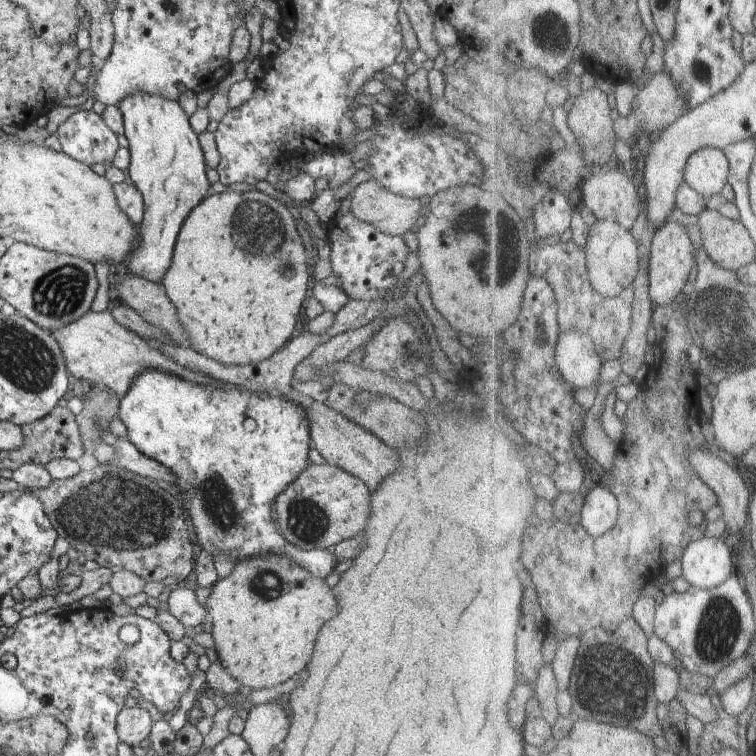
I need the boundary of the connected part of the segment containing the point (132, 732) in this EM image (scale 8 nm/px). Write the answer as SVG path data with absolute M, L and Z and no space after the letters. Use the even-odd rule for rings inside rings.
M137 706L125 708L117 717L116 733L120 742L128 746L139 746L142 740L149 737L153 721L150 712Z

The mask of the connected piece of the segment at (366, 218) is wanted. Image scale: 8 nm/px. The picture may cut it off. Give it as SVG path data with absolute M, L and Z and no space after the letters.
M372 179L362 182L354 189L350 203L350 214L353 214L354 218L372 224L378 232L390 236L403 236L406 232L415 230L416 222L424 212L421 210L419 199L396 196L394 192L386 190L384 186Z

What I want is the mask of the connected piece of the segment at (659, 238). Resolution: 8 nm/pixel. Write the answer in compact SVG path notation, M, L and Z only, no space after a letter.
M669 222L656 234L651 257L651 294L653 300L659 305L674 303L688 286L688 282L695 279L698 269L696 244L684 224Z

